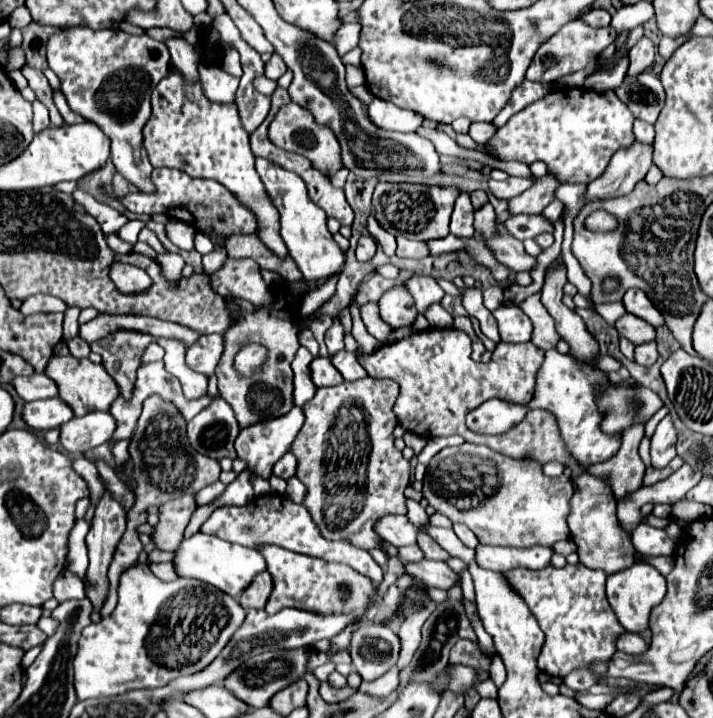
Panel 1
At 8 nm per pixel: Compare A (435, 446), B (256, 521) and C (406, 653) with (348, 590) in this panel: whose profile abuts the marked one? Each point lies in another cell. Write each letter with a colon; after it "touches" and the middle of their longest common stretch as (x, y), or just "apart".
A: apart
B: touches (320, 558)
C: apart

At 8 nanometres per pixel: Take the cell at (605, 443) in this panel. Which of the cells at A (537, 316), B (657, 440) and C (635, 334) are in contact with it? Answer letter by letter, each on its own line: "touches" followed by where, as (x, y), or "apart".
A: touches (553, 347)
B: apart
C: apart

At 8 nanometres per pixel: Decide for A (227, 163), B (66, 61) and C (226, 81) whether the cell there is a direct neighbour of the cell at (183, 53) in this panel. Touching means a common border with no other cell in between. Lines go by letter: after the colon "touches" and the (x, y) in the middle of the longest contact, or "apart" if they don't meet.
A: touches (182, 76)
B: touches (169, 53)
C: touches (198, 71)

